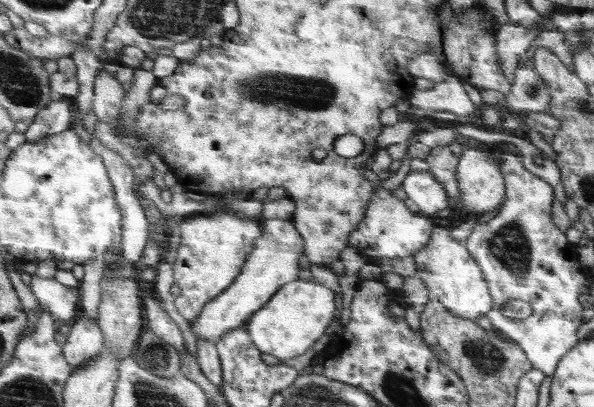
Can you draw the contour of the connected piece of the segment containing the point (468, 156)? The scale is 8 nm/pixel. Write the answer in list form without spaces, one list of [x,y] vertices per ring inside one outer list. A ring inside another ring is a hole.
[[[465,149],[457,172],[459,199],[466,212],[481,216],[504,201],[505,181],[492,150]]]

